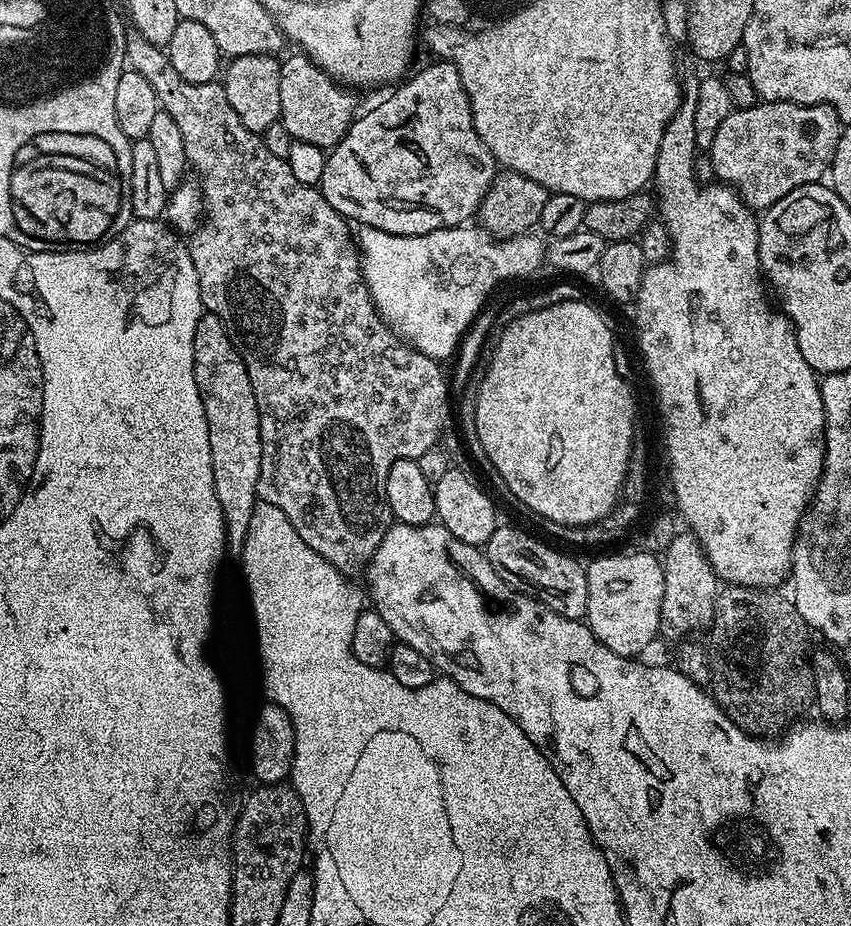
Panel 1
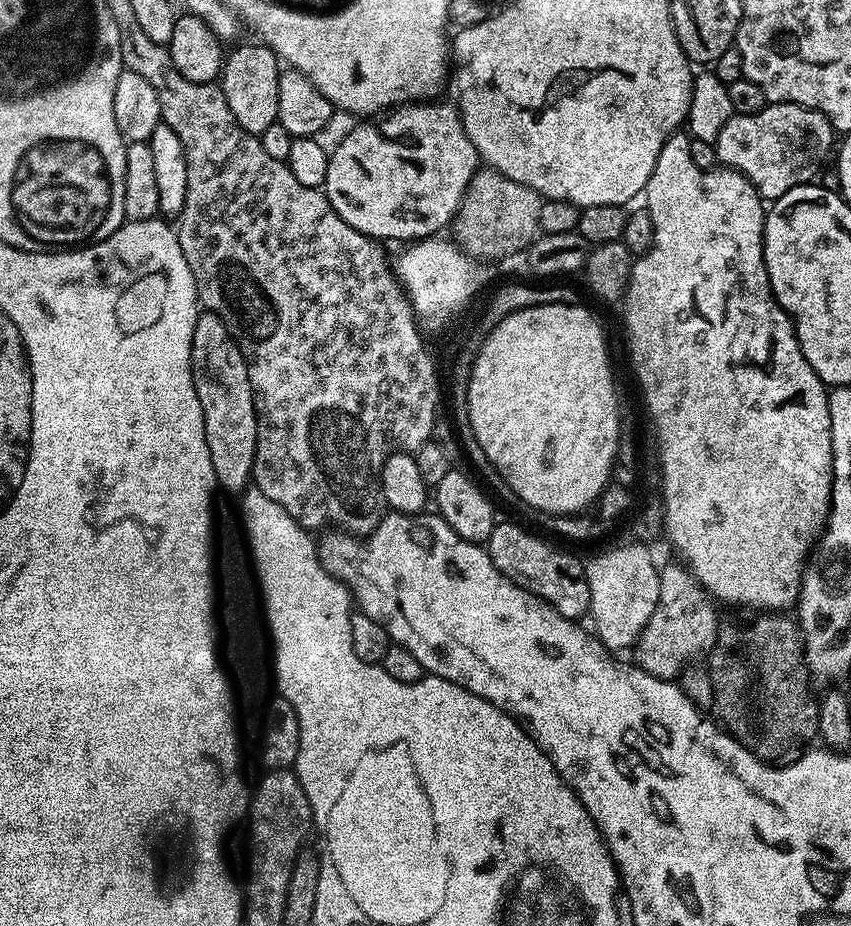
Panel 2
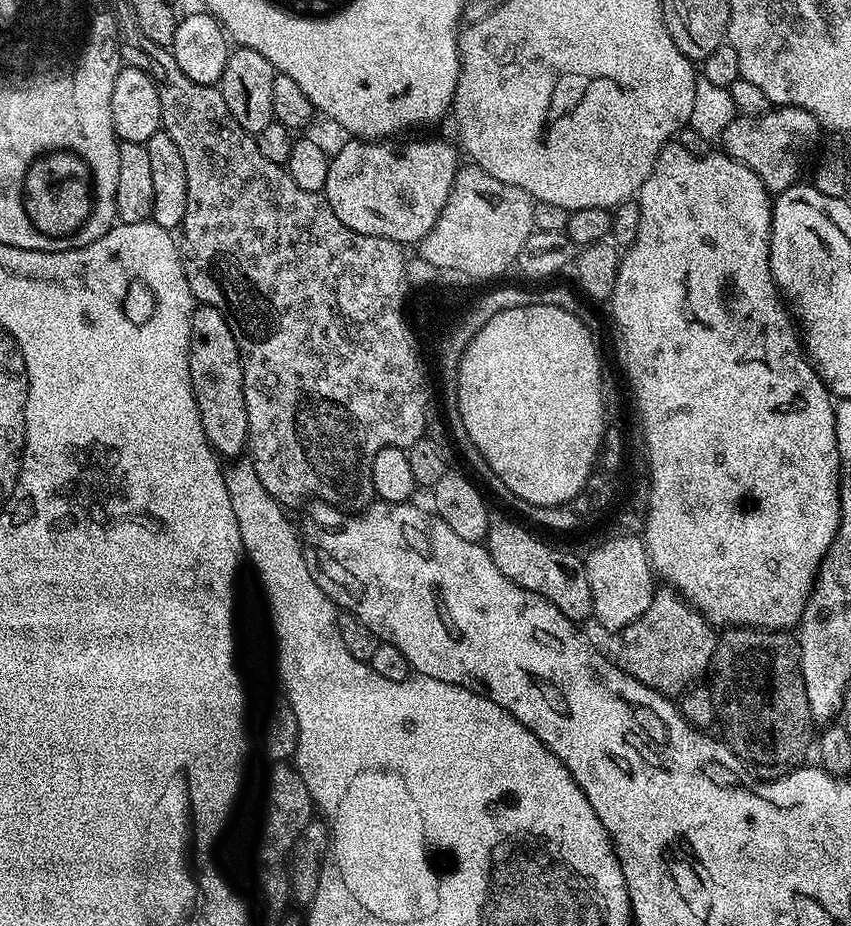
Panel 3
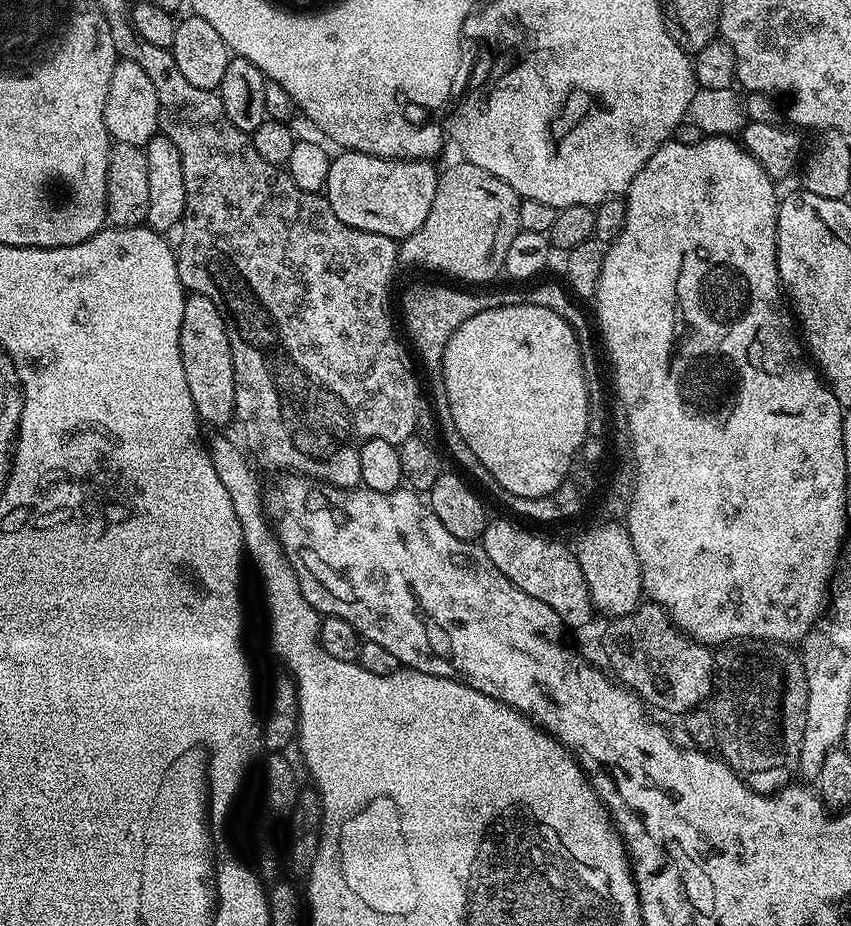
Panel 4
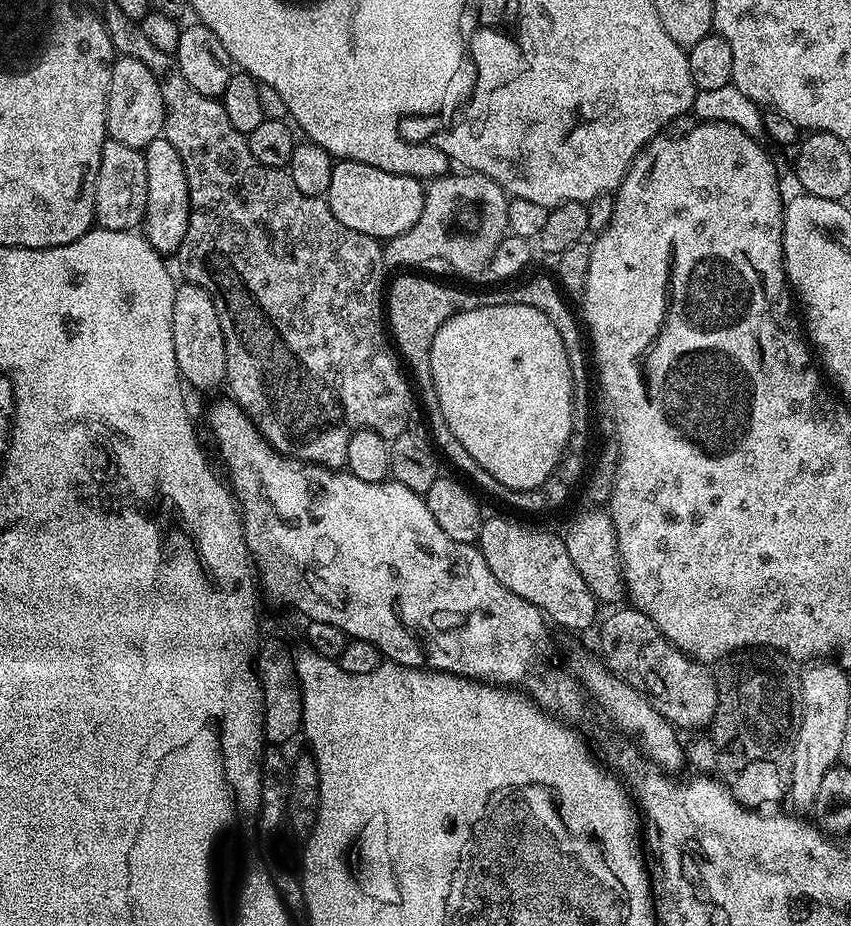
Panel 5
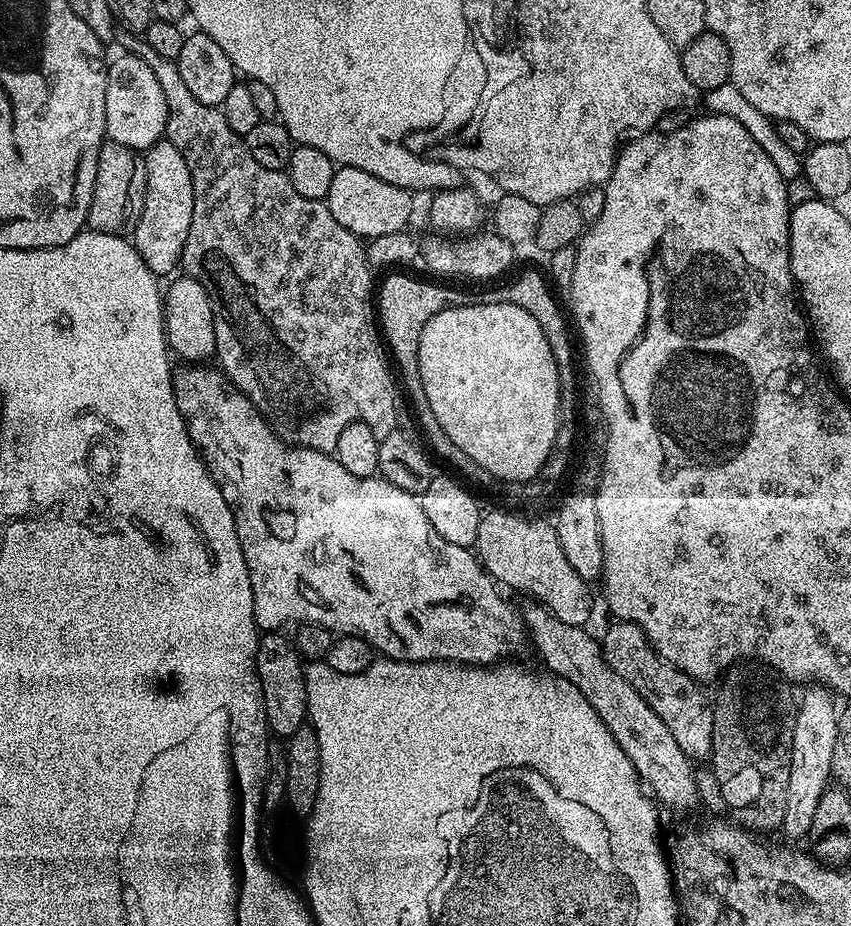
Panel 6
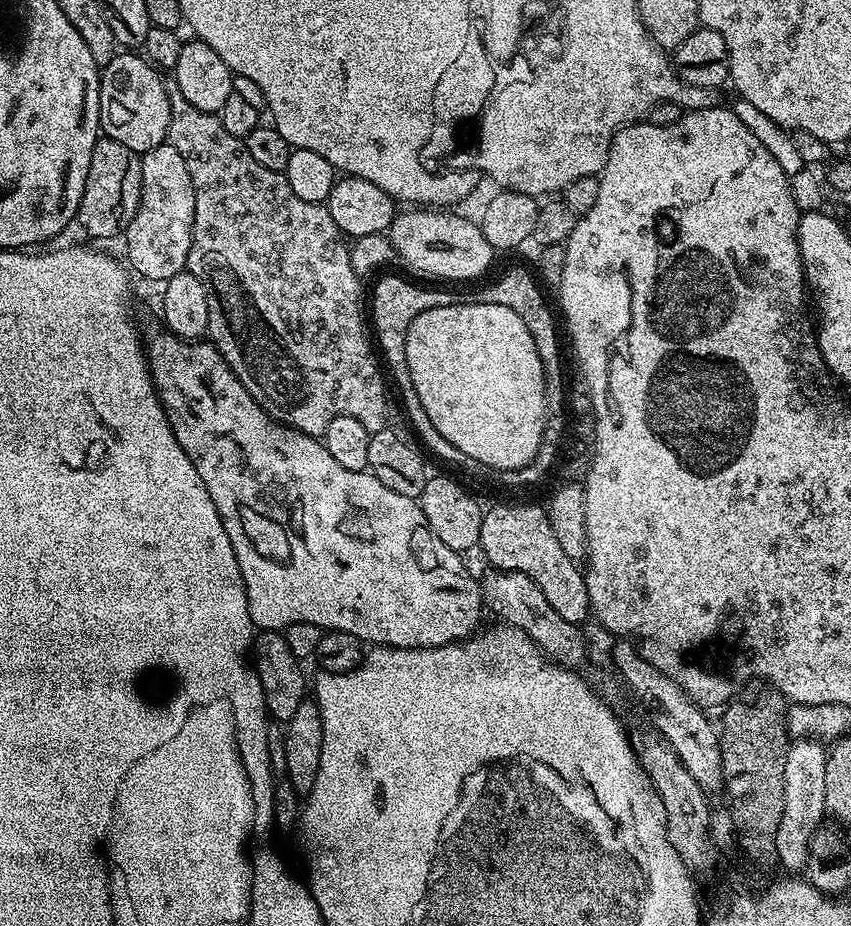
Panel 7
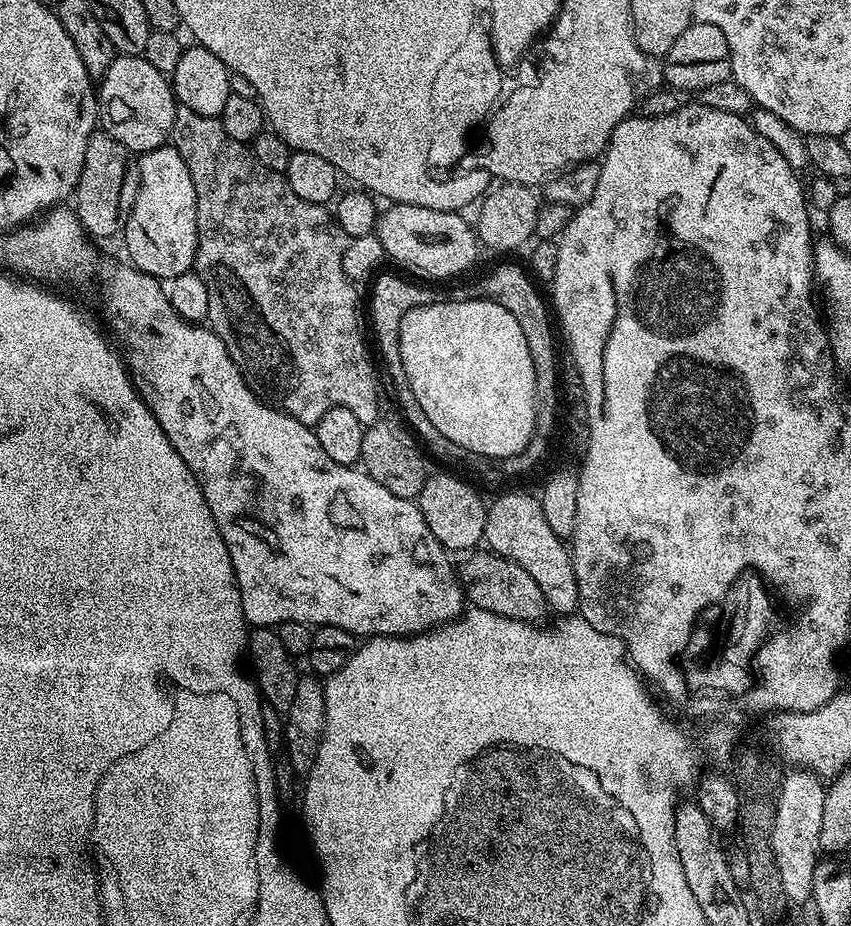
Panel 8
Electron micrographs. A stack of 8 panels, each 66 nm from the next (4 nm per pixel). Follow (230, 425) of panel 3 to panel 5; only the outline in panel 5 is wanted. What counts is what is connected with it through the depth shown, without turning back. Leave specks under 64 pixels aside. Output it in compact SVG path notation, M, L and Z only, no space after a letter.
M181 283L174 294L174 358L178 362L181 381L189 389L208 392L225 383L226 338L222 338L222 325L218 322L218 310L214 310L214 298L197 284Z

